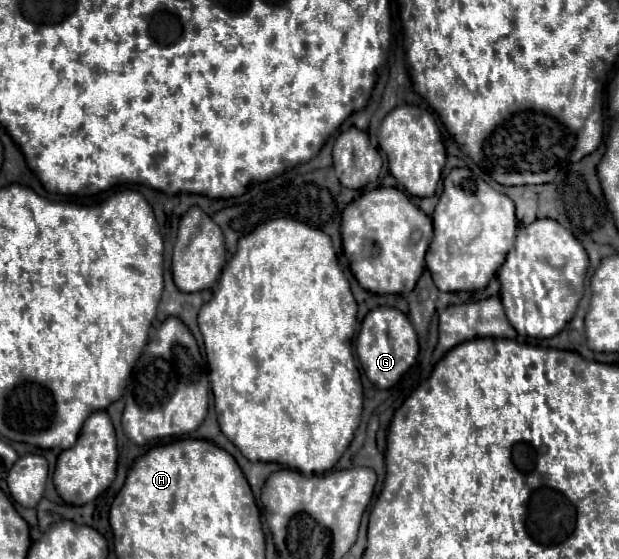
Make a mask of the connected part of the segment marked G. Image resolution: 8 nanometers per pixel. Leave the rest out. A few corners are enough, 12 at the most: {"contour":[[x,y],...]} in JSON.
{"contour":[[396,308],[362,321],[358,361],[378,389],[414,365],[418,337]]}

